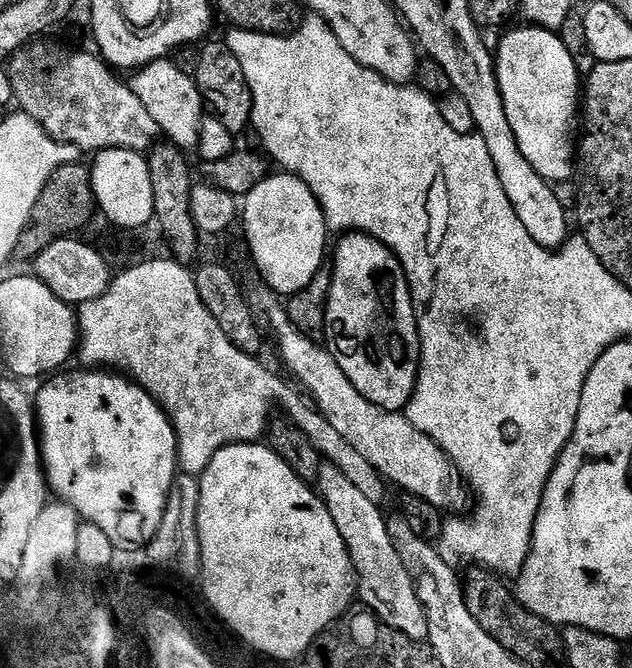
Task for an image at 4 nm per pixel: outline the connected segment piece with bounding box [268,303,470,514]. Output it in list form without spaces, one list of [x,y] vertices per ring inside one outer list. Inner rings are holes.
[[[283,303],[269,306],[268,320],[276,331],[280,356],[285,366],[304,383],[303,391],[342,437],[376,467],[385,481],[393,480],[410,495],[425,500],[428,503],[425,505],[448,514],[467,506],[470,488],[456,468],[456,463],[429,436],[413,426],[407,415],[374,406],[374,402],[370,402],[353,386],[350,378],[346,378],[342,366],[338,366],[327,347],[320,345],[319,348],[313,337],[303,336],[292,325]]]

